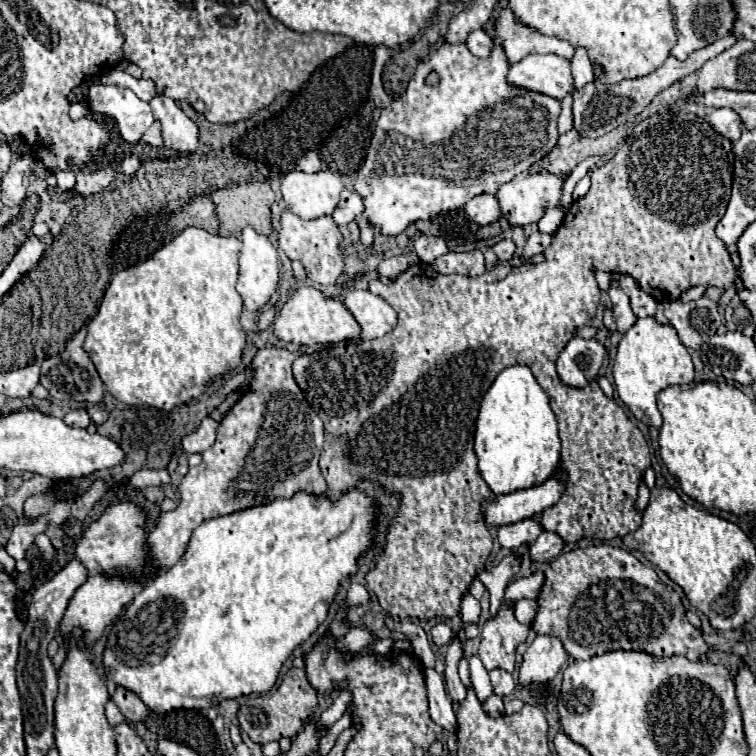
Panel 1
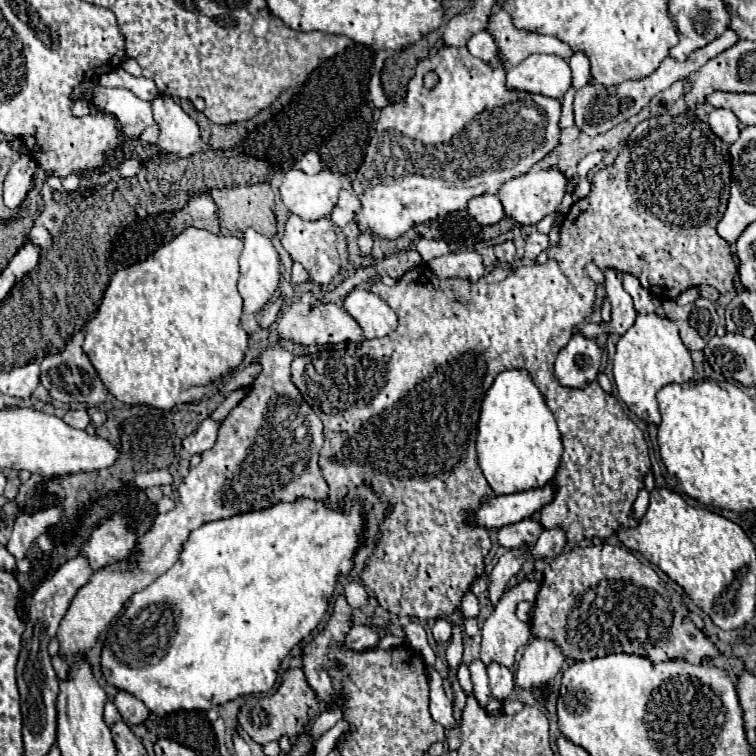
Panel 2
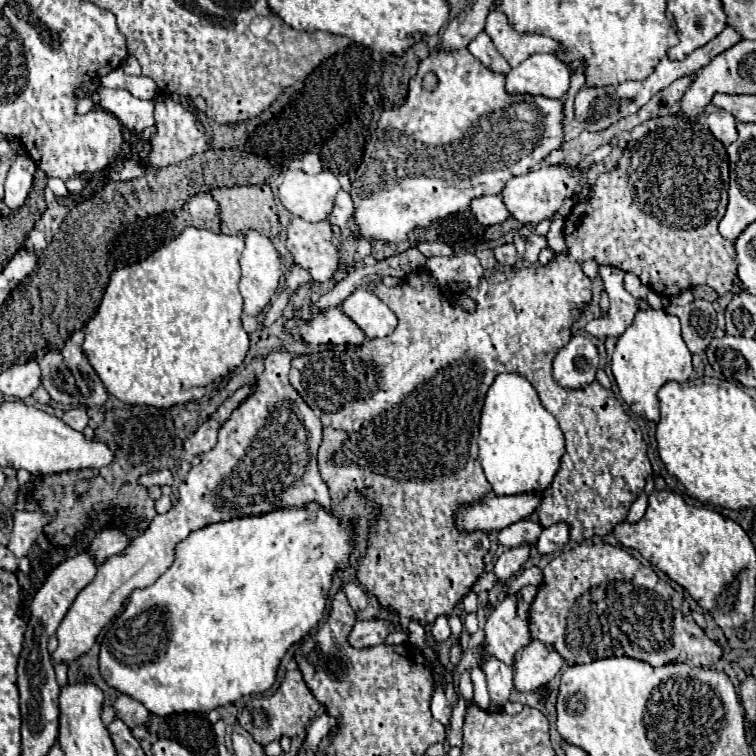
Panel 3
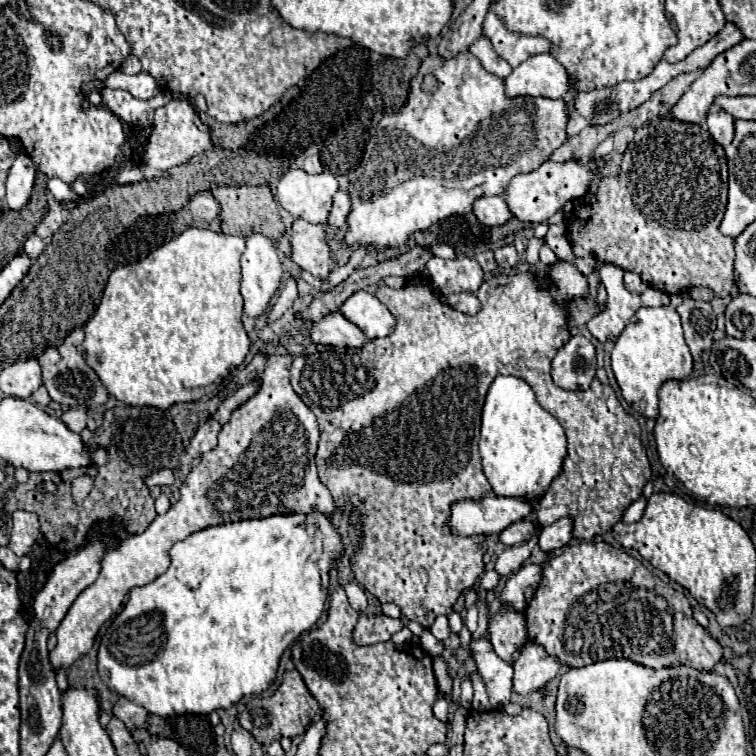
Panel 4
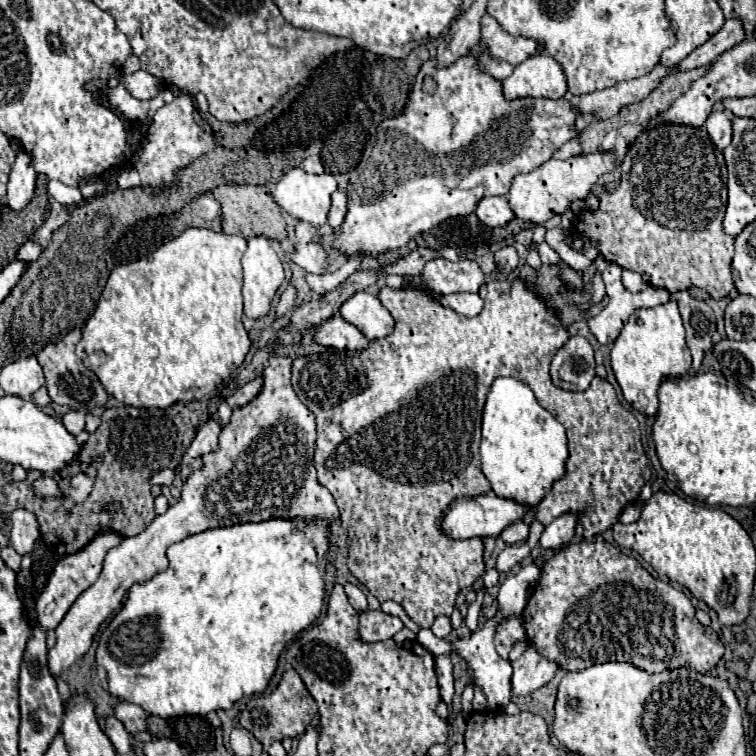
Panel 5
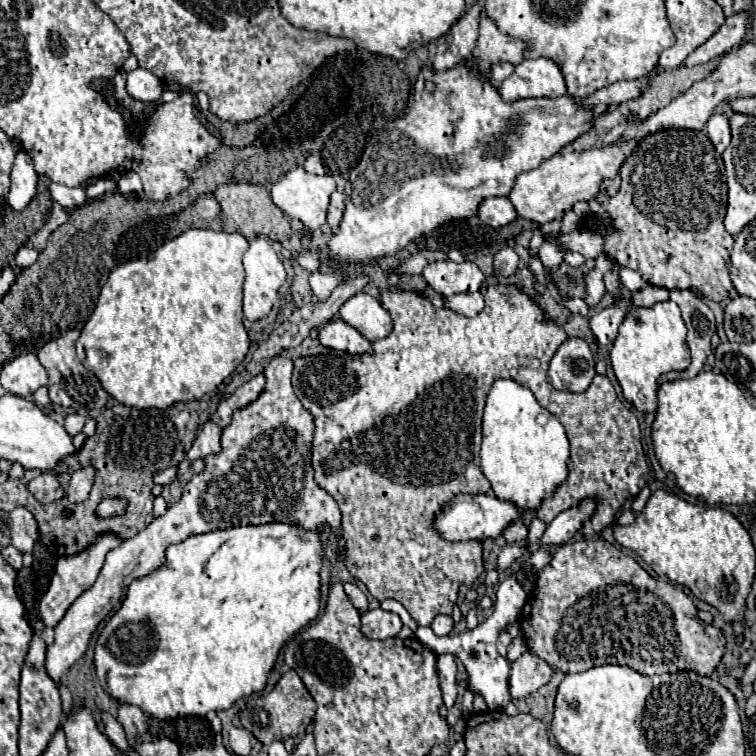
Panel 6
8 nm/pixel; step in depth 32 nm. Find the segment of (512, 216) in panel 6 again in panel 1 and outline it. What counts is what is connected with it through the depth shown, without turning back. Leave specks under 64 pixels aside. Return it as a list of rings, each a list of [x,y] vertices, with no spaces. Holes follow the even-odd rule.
[[[480,194],[480,196],[474,196],[466,202],[464,206],[466,214],[480,226],[486,226],[486,224],[492,224],[496,222],[500,216],[502,216],[502,210],[500,210],[500,204],[496,200],[496,196],[492,194]]]

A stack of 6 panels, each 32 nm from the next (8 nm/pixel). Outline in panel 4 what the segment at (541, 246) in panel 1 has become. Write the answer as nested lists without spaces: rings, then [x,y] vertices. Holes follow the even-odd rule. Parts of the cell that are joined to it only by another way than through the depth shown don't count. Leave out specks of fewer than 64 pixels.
[[[532,238],[530,242],[528,242],[528,246],[526,246],[526,262],[530,264],[530,266],[536,266],[540,260],[538,260],[538,250],[540,250],[540,246],[544,244],[544,240],[538,240],[538,238]]]

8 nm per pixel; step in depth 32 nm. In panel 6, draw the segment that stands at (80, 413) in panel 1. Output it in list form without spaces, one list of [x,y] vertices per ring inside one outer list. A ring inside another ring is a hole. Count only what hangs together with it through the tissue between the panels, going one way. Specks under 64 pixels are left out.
[[[68,414],[66,416],[64,428],[70,436],[76,436],[78,432],[82,432],[82,426],[84,426],[84,416],[80,416],[80,414]]]

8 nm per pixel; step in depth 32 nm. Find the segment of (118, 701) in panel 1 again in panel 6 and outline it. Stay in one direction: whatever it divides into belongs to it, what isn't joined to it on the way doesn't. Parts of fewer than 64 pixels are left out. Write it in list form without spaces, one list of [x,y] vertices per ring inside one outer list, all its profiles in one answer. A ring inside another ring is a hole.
[[[120,704],[118,722],[124,726],[124,732],[126,732],[128,740],[134,740],[134,738],[142,736],[148,730],[146,714],[140,708],[130,706],[130,704]]]

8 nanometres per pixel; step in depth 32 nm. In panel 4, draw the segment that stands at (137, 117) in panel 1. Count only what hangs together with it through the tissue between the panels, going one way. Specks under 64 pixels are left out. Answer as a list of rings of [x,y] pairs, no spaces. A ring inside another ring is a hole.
[[[102,90],[102,102],[124,122],[134,124],[138,128],[146,128],[152,124],[154,118],[154,110],[150,108],[148,102],[142,102],[138,98],[134,98],[128,90]]]

